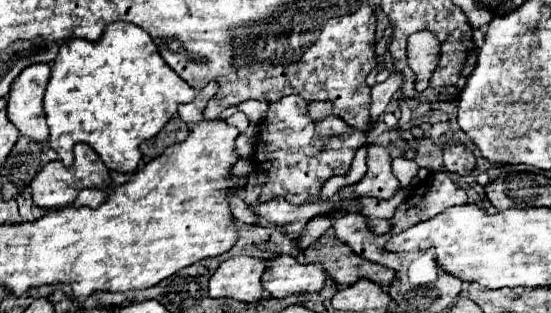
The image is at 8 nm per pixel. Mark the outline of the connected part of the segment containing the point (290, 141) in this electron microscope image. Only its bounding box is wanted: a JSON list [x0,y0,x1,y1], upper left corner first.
[253,96,365,206]

